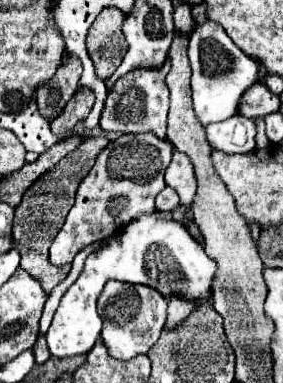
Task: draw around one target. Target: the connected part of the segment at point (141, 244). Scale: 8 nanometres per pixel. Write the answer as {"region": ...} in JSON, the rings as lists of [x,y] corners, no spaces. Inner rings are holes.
{"region":[[[152,212],[148,216],[138,216],[130,220],[118,236],[96,248],[84,264],[82,274],[70,286],[70,290],[60,300],[54,314],[52,326],[46,334],[48,348],[52,356],[66,358],[76,354],[86,354],[96,344],[102,330],[102,318],[97,312],[97,300],[108,280],[120,280],[128,284],[144,284],[156,288],[160,294],[184,294],[184,298],[206,302],[212,294],[212,278],[216,264],[208,258],[204,248],[190,236],[184,224],[164,218],[162,212]]]}

